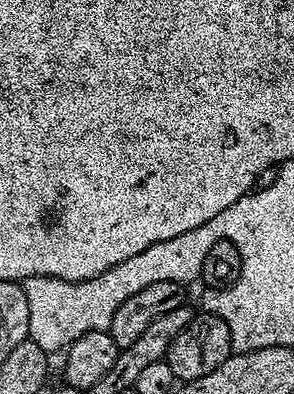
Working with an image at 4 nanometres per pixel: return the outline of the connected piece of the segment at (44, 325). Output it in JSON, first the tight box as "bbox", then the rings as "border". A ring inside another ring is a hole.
{"bbox":[21,228,213,354],"border":[[[197,228],[188,230],[188,234],[168,238],[168,242],[156,242],[148,246],[148,250],[140,250],[140,254],[94,278],[68,282],[55,276],[33,276],[21,281],[24,298],[28,298],[28,339],[36,342],[40,350],[54,354],[69,349],[85,332],[109,332],[112,314],[116,314],[120,302],[128,302],[132,294],[144,290],[144,286],[152,286],[152,282],[182,282],[185,276],[197,277],[202,270],[204,254],[208,254],[213,245]]]}

